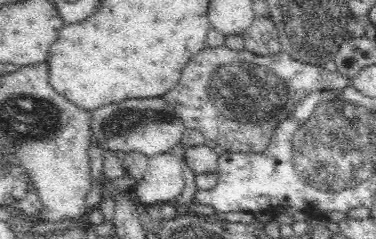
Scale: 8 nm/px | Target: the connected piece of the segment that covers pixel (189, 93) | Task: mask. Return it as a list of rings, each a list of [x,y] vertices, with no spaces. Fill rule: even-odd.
[[[222,44],[221,46],[205,46],[202,48],[196,55],[193,55],[190,58],[190,61],[187,63],[187,66],[184,67],[183,73],[181,74],[181,78],[177,81],[177,84],[170,90],[167,91],[163,98],[174,107],[176,111],[177,117],[184,122],[186,127],[190,129],[198,129],[200,133],[205,137],[205,139],[211,139],[215,141],[216,145],[222,145],[224,149],[227,149],[231,152],[242,152],[243,154],[257,154],[261,151],[264,151],[266,147],[268,147],[268,143],[270,143],[272,139],[272,135],[274,135],[274,128],[280,121],[284,119],[288,119],[290,115],[292,115],[294,109],[297,105],[304,99],[306,95],[310,95],[312,92],[319,92],[322,90],[339,90],[343,87],[348,87],[353,85],[352,78],[348,78],[338,70],[330,71],[326,68],[326,66],[318,66],[312,63],[304,63],[300,62],[288,55],[288,52],[284,50],[280,50],[275,54],[268,55],[260,55],[254,54],[254,52],[250,52],[246,49],[242,50],[234,50],[226,47],[226,44]]]

